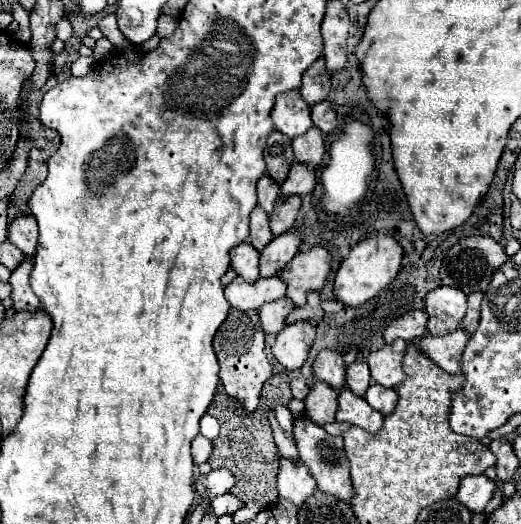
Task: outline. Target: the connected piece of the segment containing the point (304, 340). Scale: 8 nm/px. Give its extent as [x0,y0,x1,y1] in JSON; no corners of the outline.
[272,322,314,370]

